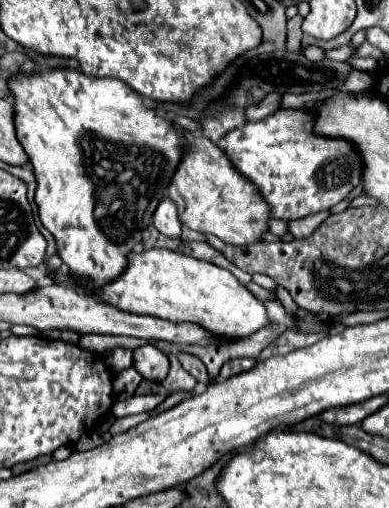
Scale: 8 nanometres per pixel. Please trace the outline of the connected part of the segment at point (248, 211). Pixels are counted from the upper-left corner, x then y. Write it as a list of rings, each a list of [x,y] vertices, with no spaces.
[[[188,133],[186,151],[166,195],[174,199],[178,217],[186,227],[204,235],[216,235],[224,243],[252,245],[260,243],[262,235],[268,233],[270,205],[260,199],[258,187],[234,169],[218,145],[202,135]]]

